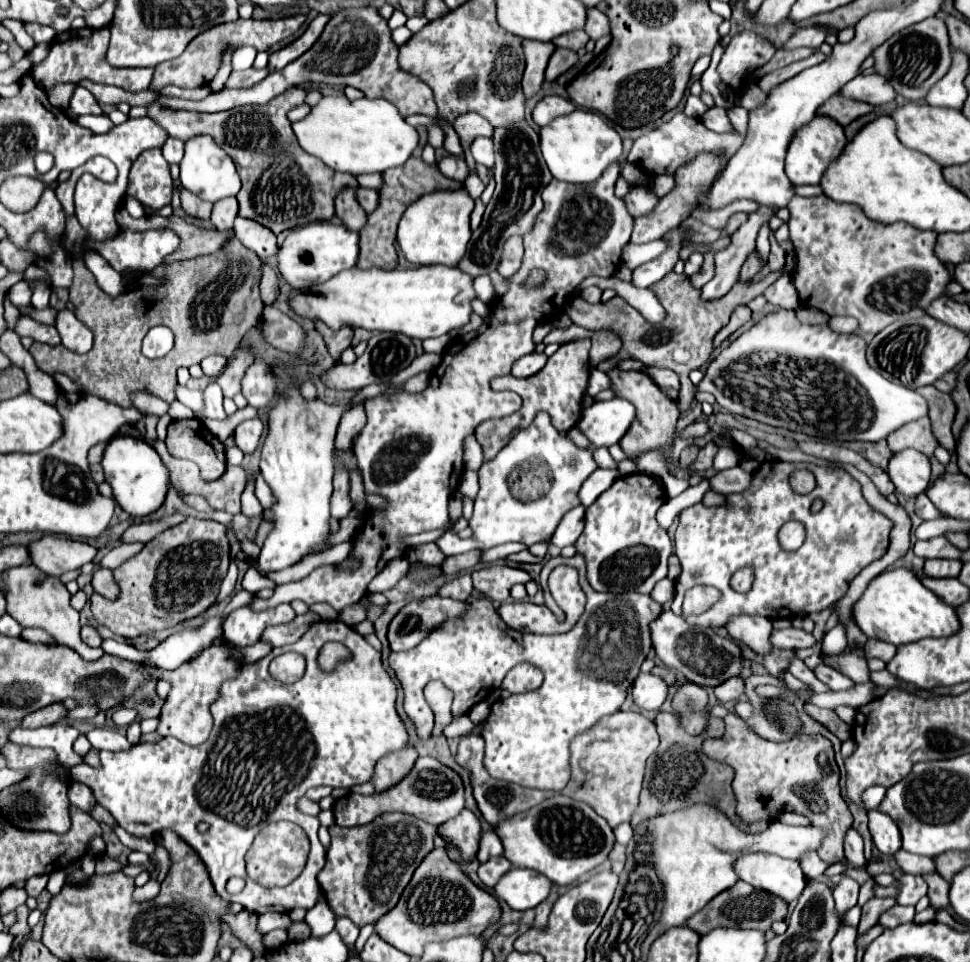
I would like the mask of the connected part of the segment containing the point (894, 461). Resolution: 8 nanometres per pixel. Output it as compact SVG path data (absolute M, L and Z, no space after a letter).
M898 451L892 455L886 473L896 487L896 493L918 495L930 483L930 461L920 451Z

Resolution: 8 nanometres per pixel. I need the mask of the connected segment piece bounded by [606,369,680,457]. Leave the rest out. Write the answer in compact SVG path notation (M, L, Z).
M612 369L606 375L610 377L610 383L612 383L610 389L614 391L614 395L620 399L628 399L636 407L636 423L632 423L632 427L628 429L628 435L624 435L624 439L620 439L622 451L626 455L634 457L634 455L640 455L648 449L666 447L676 435L676 423L678 423L678 415L680 415L680 411L676 409L676 401L668 399L656 387L656 383L642 371Z

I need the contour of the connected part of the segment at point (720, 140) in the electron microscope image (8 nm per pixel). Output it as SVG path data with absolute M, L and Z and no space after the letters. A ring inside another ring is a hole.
M746 83L738 93L736 93L736 105L734 109L728 111L732 125L736 127L736 133L724 133L718 135L710 129L704 127L704 123L700 119L694 117L686 117L684 113L676 113L670 121L662 123L660 127L644 133L642 137L638 137L632 145L632 151L628 155L628 161L642 167L644 171L652 171L654 175L676 175L676 167L682 167L684 163L690 163L690 159L694 159L700 153L714 153L720 157L722 165L720 171L716 173L716 179L722 175L722 169L728 165L728 159L740 149L740 143L744 141L744 133L746 133L746 125L748 125L748 111L746 109L754 109L760 105L760 101L764 101L764 91L758 89L758 85Z

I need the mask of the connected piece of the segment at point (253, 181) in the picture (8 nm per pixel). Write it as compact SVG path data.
M290 87L284 91L284 95L278 95L266 105L244 105L220 113L173 111L157 102L148 105L147 109L148 116L160 123L170 137L186 141L194 135L212 135L216 143L234 159L242 179L242 189L236 195L240 203L240 215L262 223L278 235L284 229L294 229L304 223L330 221L334 217L334 199L338 193L344 187L358 185L354 175L332 171L298 145L286 113L292 107L302 105L304 95L304 89Z

